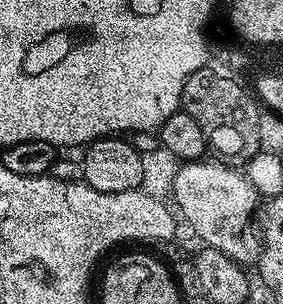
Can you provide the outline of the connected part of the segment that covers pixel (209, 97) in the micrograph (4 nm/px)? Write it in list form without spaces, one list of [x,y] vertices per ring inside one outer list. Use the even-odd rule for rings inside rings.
[[[205,66],[186,78],[186,86],[182,86],[180,99],[181,109],[190,114],[190,118],[198,122],[202,134],[206,134],[209,149],[213,153],[216,151],[220,155],[217,157],[228,162],[247,162],[261,151],[259,116],[262,108],[253,93],[249,89],[248,93],[240,83],[239,79],[222,78],[212,66]]]

